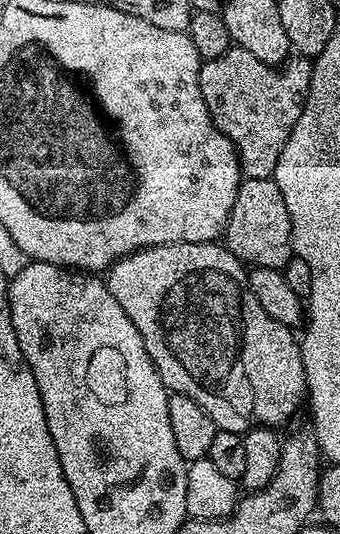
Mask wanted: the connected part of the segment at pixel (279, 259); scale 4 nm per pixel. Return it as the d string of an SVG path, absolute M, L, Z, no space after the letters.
M274 177L243 178L240 181L237 200L233 200L233 212L227 221L225 245L234 258L251 268L260 266L261 268L283 270L289 264L289 260L293 257L291 217L289 216L289 208L285 208L285 196L281 196L281 188L277 188Z

